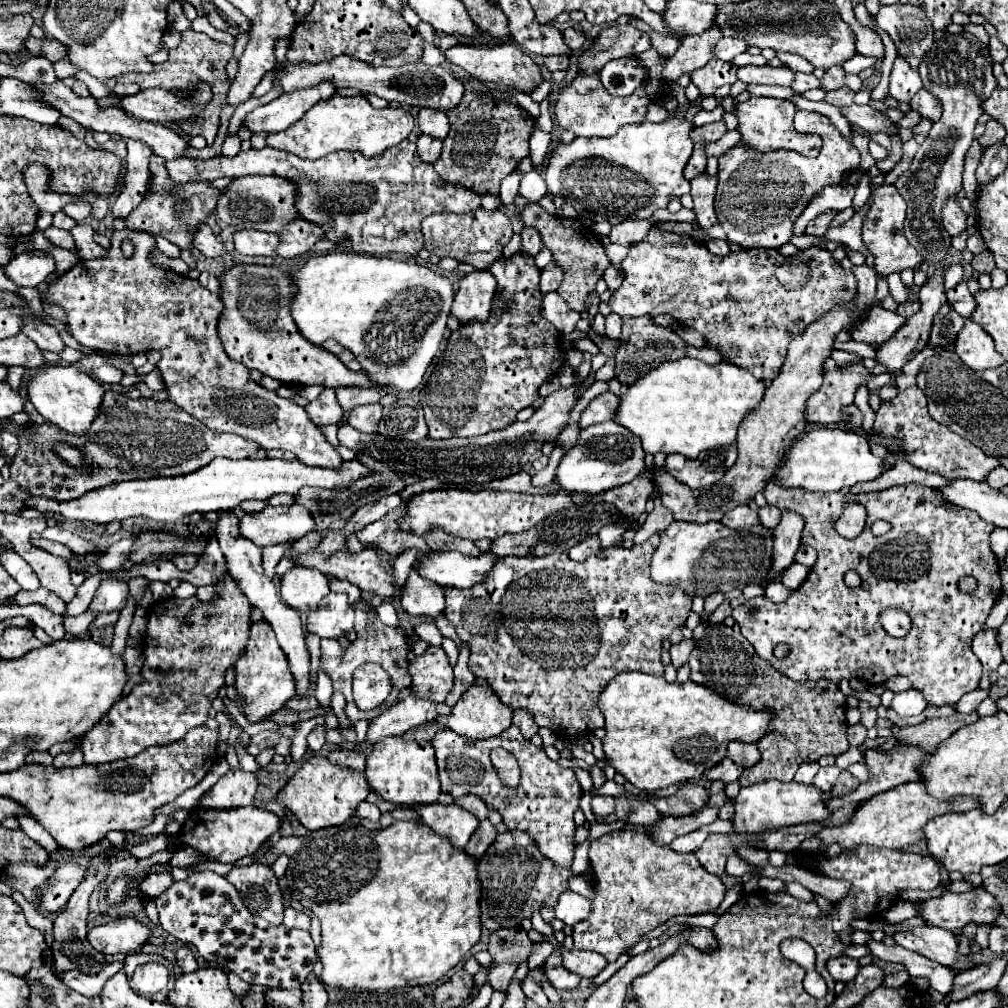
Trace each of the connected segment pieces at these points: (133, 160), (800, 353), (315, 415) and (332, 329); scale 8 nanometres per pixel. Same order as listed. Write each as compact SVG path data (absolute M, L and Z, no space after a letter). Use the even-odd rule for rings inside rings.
M127 139L127 175L125 175L125 189L119 193L111 213L113 219L127 219L129 213L143 201L145 197L145 183L149 181L149 157L151 157L151 147Z
M841 303L837 305L833 311L829 311L827 315L823 315L821 319L817 319L815 323L811 323L805 333L801 333L797 339L793 339L793 343L789 345L789 351L787 351L787 359L785 359L785 365L781 367L781 373L773 379L771 387L765 389L765 395L763 395L763 401L759 403L759 407L755 407L753 411L747 411L745 419L741 421L741 427L739 427L739 433L737 433L737 447L739 447L739 457L735 461L733 467L727 469L725 477L711 485L711 487L701 487L701 489L689 489L687 485L679 483L675 477L669 477L669 479L661 479L661 487L659 491L663 493L661 495L661 501L665 507L671 509L673 517L677 521L691 521L691 523L707 523L707 521L719 521L727 509L735 509L737 505L749 505L749 501L753 501L753 497L765 489L767 481L775 475L775 469L779 467L781 459L785 457L785 451L789 451L791 447L791 441L795 437L799 437L803 431L805 431L805 417L803 417L803 411L805 411L805 403L809 399L809 395L813 391L817 391L817 387L821 387L821 379L823 379L823 361L831 355L833 351L833 343L835 343L835 335L843 329L849 329L853 323L857 323L857 319L861 319L863 313L851 313L849 309L853 307L853 303Z
M325 389L317 399L313 399L307 407L305 407L309 419L315 425L331 425L331 423L339 423L343 419L343 409L335 399L335 389Z
M349 251L311 257L297 273L293 273L293 283L297 285L297 295L291 313L305 339L315 345L321 345L325 339L339 341L357 357L363 371L377 383L395 385L401 391L413 391L421 385L445 335L447 317L455 297L453 283L447 277L437 275L425 265Z

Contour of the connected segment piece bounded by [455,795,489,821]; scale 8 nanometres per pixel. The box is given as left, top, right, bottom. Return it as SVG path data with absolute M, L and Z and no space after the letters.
M463 795L463 797L457 797L455 803L457 803L461 809L469 811L471 815L475 815L479 821L483 821L483 819L487 817L487 813L489 813L489 809L483 805L483 799L477 797L477 795L467 795L467 797Z

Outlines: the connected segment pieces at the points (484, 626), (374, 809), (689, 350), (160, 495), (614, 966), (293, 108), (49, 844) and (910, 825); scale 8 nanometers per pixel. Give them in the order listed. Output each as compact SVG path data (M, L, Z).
M651 535L645 543L641 545L633 545L631 549L623 549L623 547L607 547L603 549L599 555L593 555L581 563L573 563L569 561L567 553L551 553L545 557L501 557L495 561L493 569L489 571L487 579L483 583L477 583L469 589L455 589L449 587L445 589L445 615L447 619L455 625L455 631L459 635L459 639L463 639L463 643L469 647L469 669L475 677L483 677L489 681L489 687L493 689L493 693L511 709L527 709L529 713L533 713L533 719L539 727L549 727L551 731L557 731L561 735L567 737L587 737L591 735L595 729L603 727L603 715L597 711L597 695L601 693L601 687L605 687L605 683L609 679L613 679L613 675L625 673L625 671L641 671L647 675L663 675L663 663L661 663L661 645L663 641L671 635L673 629L683 627L687 615L691 613L691 599L681 595L681 591L677 591L675 587L665 587L659 583L653 583L649 579L649 559L653 555L653 551L657 549L659 543L659 535Z
M363 801L363 803L359 803L359 805L357 805L357 809L355 809L355 817L357 817L359 821L367 819L367 821L379 823L381 811L379 811L379 807L377 807L375 803L367 803L367 801Z
M686 345L686 355L690 358L704 361L708 364L718 364L722 362L721 355L715 347L705 346L701 349L697 349L692 345Z
M215 459L207 467L201 467L189 475L179 477L153 477L153 479L135 479L105 485L71 501L57 501L49 497L29 497L25 505L29 509L61 513L65 519L81 519L93 521L99 525L107 525L113 519L129 519L129 517L147 517L161 523L175 523L177 519L191 513L209 513L219 509L235 509L245 499L267 501L277 493L297 495L301 487L349 487L363 477L373 475L373 471L361 461L343 461L339 467L309 467L295 461L285 459Z
M624 953L615 962L609 963L600 973L593 979L594 985L599 987L601 984L605 983L609 978L611 978L621 967L629 961L632 957L629 953Z
M321 83L321 87L309 87L309 89L293 91L293 93L281 93L271 103L251 111L243 119L243 125L251 133L285 131L285 127L291 127L297 119L301 119L301 115L305 111L309 111L309 107L313 107L313 103L333 97L335 91L337 91L337 87L333 87L331 83Z
M17 816L20 828L32 840L38 842L48 853L58 848L53 837L37 821L29 816Z
M913 781L913 783L905 783L901 787L877 793L871 799L865 799L857 807L857 811L853 811L853 815L849 817L847 823L839 825L839 827L825 827L815 835L819 837L823 849L829 847L831 843L837 843L841 847L841 851L855 851L861 845L905 849L905 847L921 841L921 827L925 827L925 823L931 821L935 815L941 815L943 811L967 813L975 807L977 807L977 803L973 803L973 799L951 799L949 803L941 803L941 801L933 799L931 795L925 795L925 787L921 787L921 781Z

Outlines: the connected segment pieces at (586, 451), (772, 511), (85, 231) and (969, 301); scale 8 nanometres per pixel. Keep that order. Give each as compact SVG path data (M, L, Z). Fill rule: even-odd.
M605 421L581 429L577 443L561 459L555 481L567 493L597 495L633 481L641 473L641 467L645 467L645 451L641 449L641 439L637 439L637 435L629 435L625 427L613 421Z
M765 505L765 507L759 509L759 517L761 517L761 525L763 525L765 529L773 531L773 529L779 525L779 521L781 521L781 511L777 511L775 507Z
M77 223L71 229L71 235L75 237L75 245L81 253L81 259L101 259L101 257L109 255L109 247L101 247L99 243L95 243L93 229L89 225Z
M961 281L961 283L955 285L953 289L947 290L946 295L947 302L951 304L957 313L961 313L963 317L969 317L969 315L971 315L973 307L975 307L975 299L973 299L971 291L967 289L967 283ZM961 287L963 287L963 289L961 289Z

